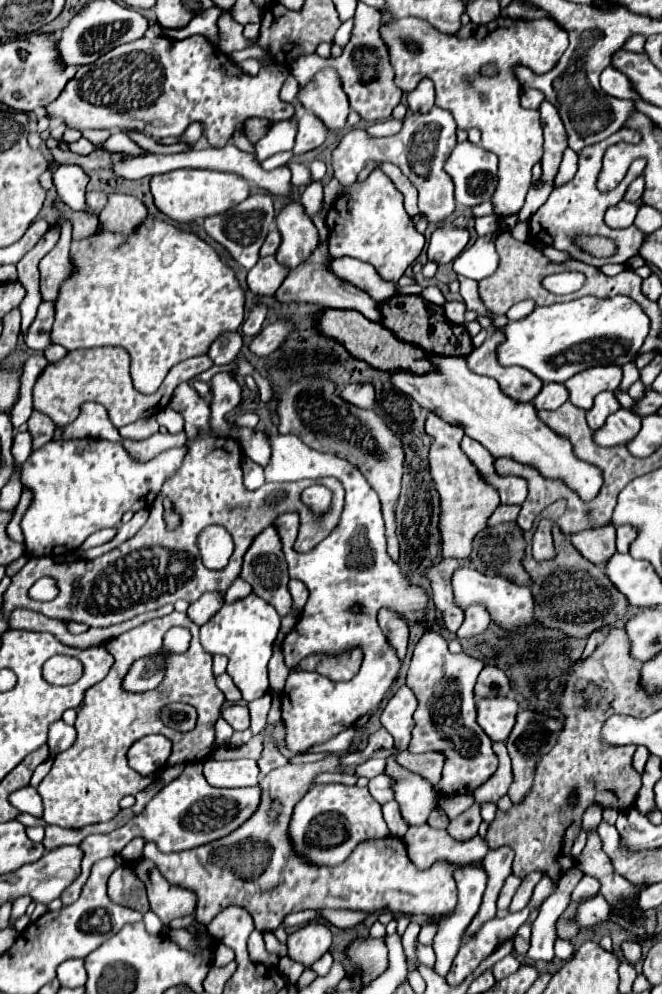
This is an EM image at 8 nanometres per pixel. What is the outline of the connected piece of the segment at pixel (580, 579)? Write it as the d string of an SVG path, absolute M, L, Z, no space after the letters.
M553 525L555 557L547 561L535 561L531 551L525 551L523 567L531 575L533 599L535 599L535 621L543 627L557 629L575 639L587 639L589 633L597 627L615 623L627 611L627 599L619 595L615 585L607 579L605 571L591 561L587 561Z

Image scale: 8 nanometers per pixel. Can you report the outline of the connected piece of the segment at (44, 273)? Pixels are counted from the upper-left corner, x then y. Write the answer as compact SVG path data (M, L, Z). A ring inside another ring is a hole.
M67 221L61 223L61 239L59 239L59 243L39 263L43 301L55 301L61 281L67 279L67 275L71 271L71 263L69 263L71 229L73 229L71 223L67 223Z

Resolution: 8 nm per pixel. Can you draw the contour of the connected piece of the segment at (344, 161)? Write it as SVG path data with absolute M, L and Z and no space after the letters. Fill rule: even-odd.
M433 107L425 115L407 115L403 121L403 129L397 135L373 139L367 137L363 129L351 129L339 143L339 147L333 151L333 169L335 179L341 185L351 185L359 177L359 171L365 167L367 161L373 163L393 163L397 165L403 175L411 179L411 183L419 191L419 211L429 219L431 225L441 223L447 219L455 209L453 199L453 181L443 171L443 163L447 161L449 153L455 147L455 119L447 109Z

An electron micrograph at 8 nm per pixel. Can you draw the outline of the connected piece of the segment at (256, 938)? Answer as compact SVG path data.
M253 931L253 933L249 935L247 951L249 951L249 955L251 955L251 961L255 961L255 963L263 963L263 965L267 965L267 967L271 967L271 965L275 967L277 961L279 961L277 955L269 955L269 953L265 951L263 935L261 935L259 931Z

